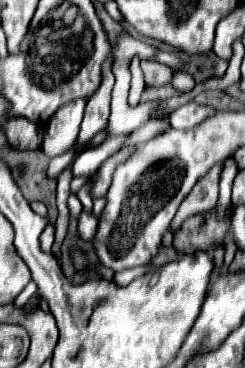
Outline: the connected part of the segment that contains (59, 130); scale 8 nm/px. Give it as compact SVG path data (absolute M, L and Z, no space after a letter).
M75 99L73 103L59 107L51 115L45 127L45 137L43 137L43 149L49 157L55 157L75 145L85 103L87 103L85 99Z

